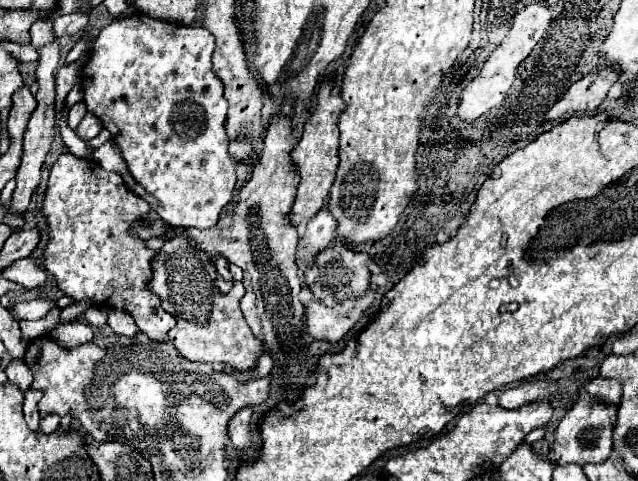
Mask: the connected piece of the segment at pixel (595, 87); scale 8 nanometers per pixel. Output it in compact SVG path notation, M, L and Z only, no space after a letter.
M605 67L585 75L575 85L571 85L571 89L561 97L561 101L557 101L545 113L545 121L553 121L559 117L567 119L573 117L575 113L587 113L587 115L595 113L617 79L619 73L613 67Z

